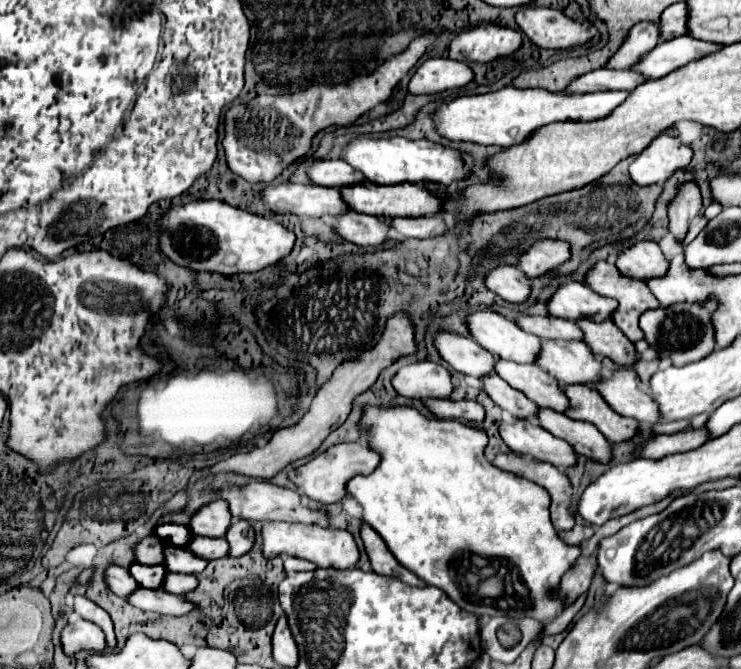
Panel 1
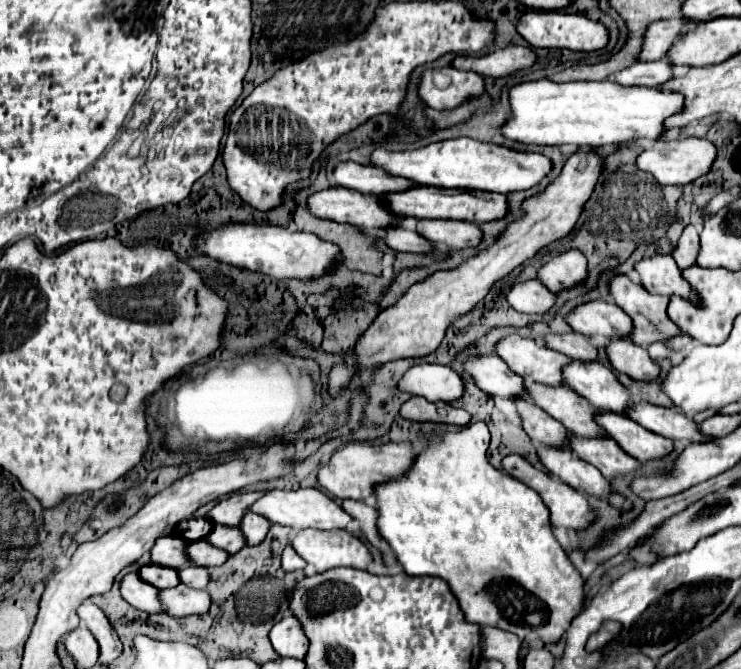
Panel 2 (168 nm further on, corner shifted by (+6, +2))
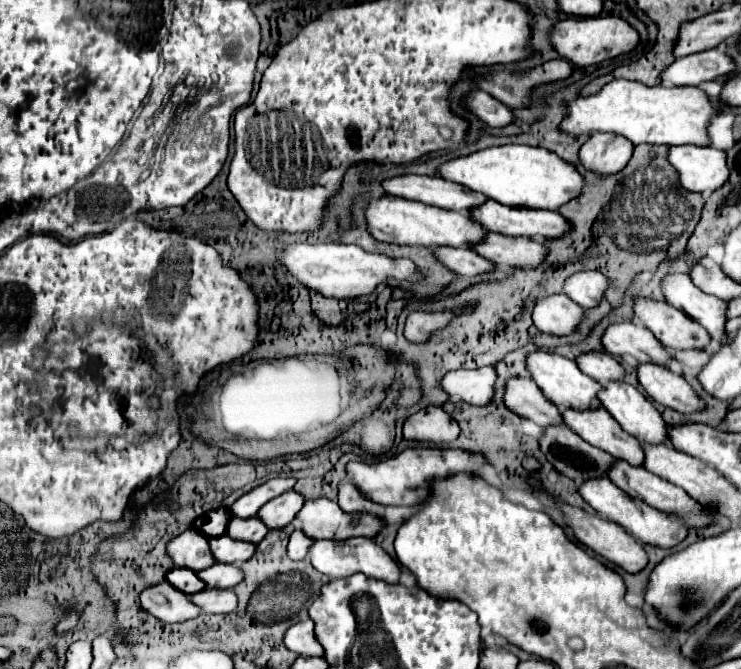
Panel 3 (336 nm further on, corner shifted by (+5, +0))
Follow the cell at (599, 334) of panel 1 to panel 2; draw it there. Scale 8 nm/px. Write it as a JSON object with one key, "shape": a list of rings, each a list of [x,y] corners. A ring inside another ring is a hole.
{"shape":[[[613,340],[607,348],[607,354],[613,368],[631,376],[633,380],[653,382],[661,374],[659,364],[649,358],[649,352],[639,348],[631,340]]]}

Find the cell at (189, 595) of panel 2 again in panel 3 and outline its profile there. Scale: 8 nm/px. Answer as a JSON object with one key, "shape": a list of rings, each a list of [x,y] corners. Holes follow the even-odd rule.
{"shape":[[[206,588],[202,592],[190,594],[190,602],[194,602],[204,614],[226,614],[236,608],[236,596],[232,590],[216,590]]]}

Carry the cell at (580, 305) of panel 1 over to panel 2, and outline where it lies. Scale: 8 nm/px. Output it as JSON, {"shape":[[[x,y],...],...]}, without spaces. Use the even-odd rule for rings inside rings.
{"shape":[[[589,302],[575,308],[567,316],[569,326],[585,336],[603,338],[629,338],[633,320],[615,302]]]}

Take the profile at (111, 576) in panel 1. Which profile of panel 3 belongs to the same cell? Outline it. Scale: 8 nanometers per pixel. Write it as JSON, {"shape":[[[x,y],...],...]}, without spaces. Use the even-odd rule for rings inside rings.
{"shape":[[[168,582],[144,588],[140,592],[140,604],[162,622],[184,622],[200,614],[200,608],[190,604],[188,596],[174,590]]]}

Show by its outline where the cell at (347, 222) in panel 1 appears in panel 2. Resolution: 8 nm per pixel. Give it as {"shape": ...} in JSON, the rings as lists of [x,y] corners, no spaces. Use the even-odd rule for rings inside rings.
{"shape":[[[415,220],[405,222],[403,226],[395,226],[393,230],[389,228],[385,238],[383,238],[391,248],[399,252],[413,252],[413,254],[431,254],[435,246],[425,240],[417,230],[415,230]]]}

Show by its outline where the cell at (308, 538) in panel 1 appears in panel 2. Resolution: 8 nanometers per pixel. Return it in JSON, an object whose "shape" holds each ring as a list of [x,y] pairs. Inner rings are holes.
{"shape":[[[301,530],[291,540],[291,546],[307,564],[315,566],[317,572],[339,566],[367,570],[367,566],[373,562],[369,548],[347,530]]]}

